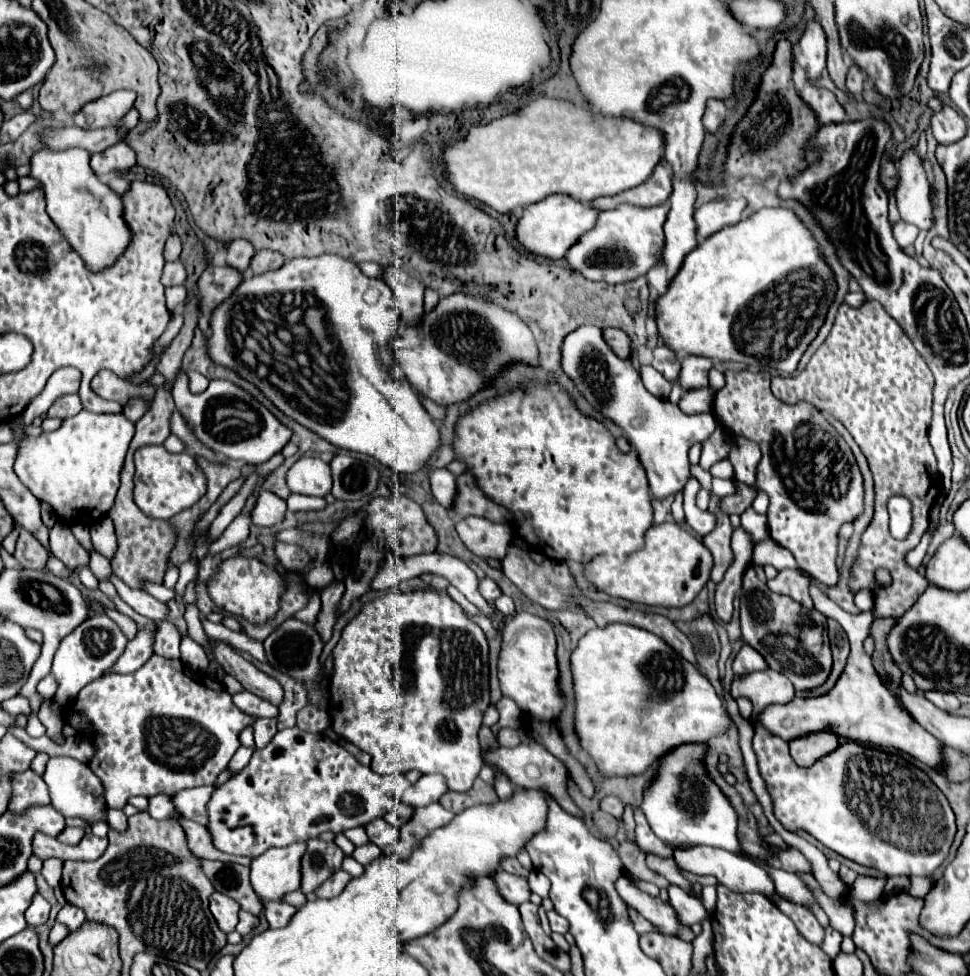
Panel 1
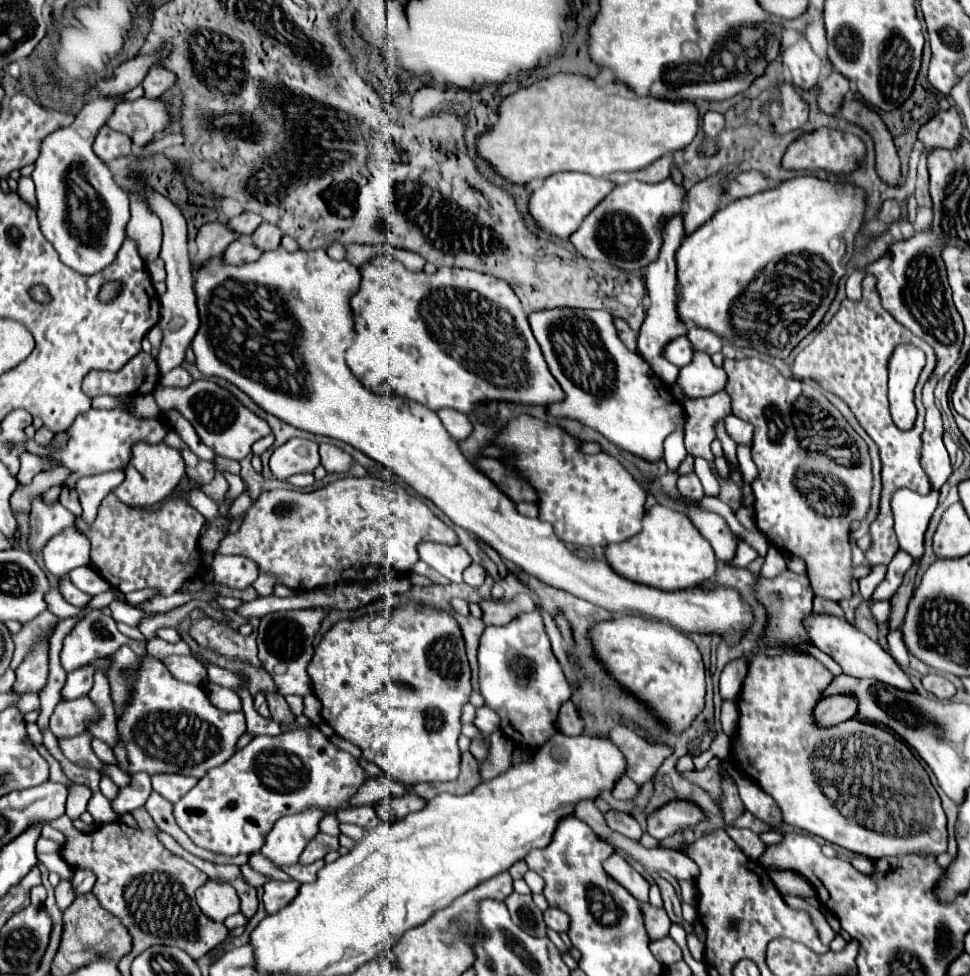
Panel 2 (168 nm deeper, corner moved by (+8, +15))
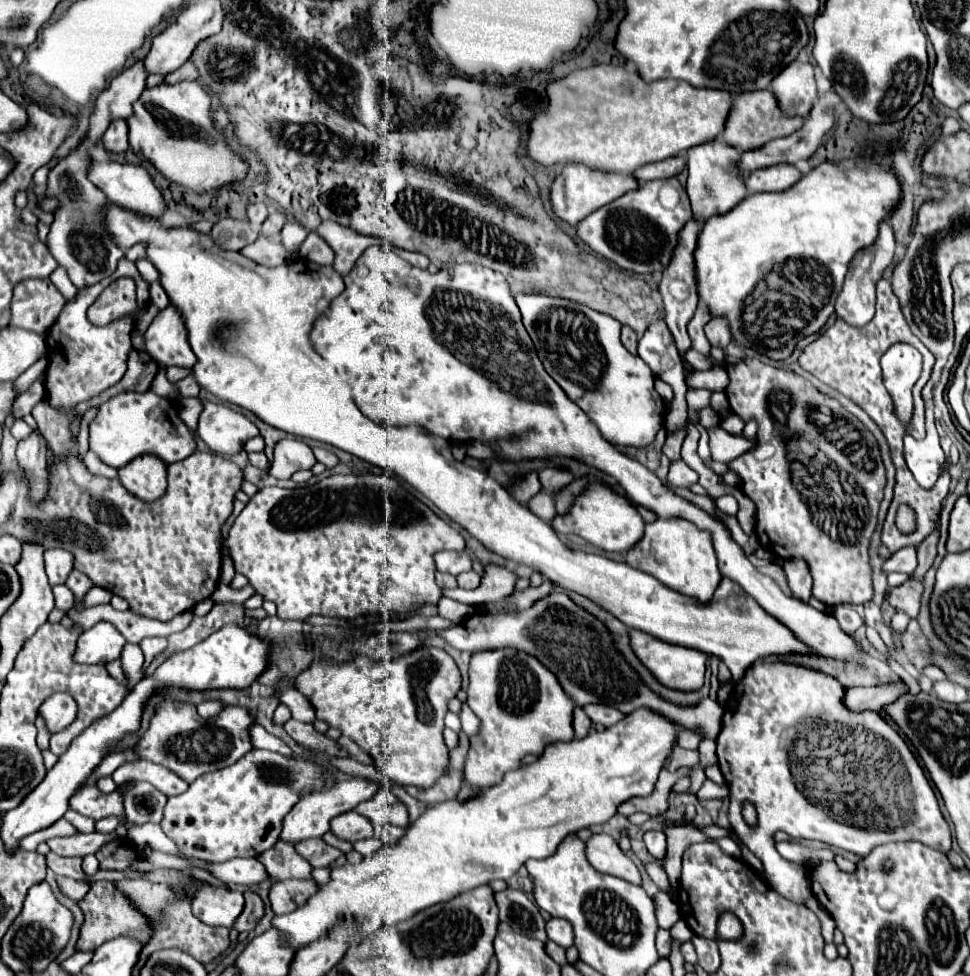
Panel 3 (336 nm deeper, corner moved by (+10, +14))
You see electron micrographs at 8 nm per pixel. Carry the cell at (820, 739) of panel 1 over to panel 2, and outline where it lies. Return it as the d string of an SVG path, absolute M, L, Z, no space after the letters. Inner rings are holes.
M835 695L821 699L813 709L813 721L821 729L831 729L841 721L847 721L855 717L857 713L857 701L849 695Z

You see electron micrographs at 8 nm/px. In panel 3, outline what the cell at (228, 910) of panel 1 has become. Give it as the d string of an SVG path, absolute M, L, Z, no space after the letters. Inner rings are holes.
M203 884L193 896L193 914L209 926L231 928L243 910L243 894Z

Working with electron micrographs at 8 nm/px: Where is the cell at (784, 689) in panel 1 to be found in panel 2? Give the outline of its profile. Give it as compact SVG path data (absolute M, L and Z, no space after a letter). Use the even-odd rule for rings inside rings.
M753 647L749 671L741 695L737 697L741 717L737 725L737 743L733 747L735 765L777 801L785 823L819 835L853 853L861 853L873 861L881 857L899 857L901 853L921 853L921 857L943 853L947 849L947 819L941 799L927 771L903 741L897 741L891 733L873 723L871 729L865 729L865 723L857 719L825 731L813 725L811 707L817 699L815 695L819 695L831 679L833 673L813 655L771 657L759 647ZM873 739L885 739L885 761L887 765L897 765L895 781L901 785L897 789L897 801L887 801L879 783L875 789L881 759L879 753L873 753Z

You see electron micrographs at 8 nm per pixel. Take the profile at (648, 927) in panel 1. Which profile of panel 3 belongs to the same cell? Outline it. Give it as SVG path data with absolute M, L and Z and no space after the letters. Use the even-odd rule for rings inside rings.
M657 930L657 952L661 958L669 958L671 954L671 934L667 930Z

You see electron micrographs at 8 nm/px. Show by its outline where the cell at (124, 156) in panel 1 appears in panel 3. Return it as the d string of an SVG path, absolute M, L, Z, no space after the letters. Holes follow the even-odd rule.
M113 120L111 126L107 128L107 132L103 134L103 142L105 142L105 150L109 152L125 152L129 148L129 138L127 138L129 126L127 120Z

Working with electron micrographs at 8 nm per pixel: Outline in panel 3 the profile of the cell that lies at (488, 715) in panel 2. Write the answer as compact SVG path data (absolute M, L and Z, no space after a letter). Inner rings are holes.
M463 704L459 718L461 718L461 728L467 736L473 736L479 732L479 718L475 718L475 714L471 712L471 708L467 704Z

